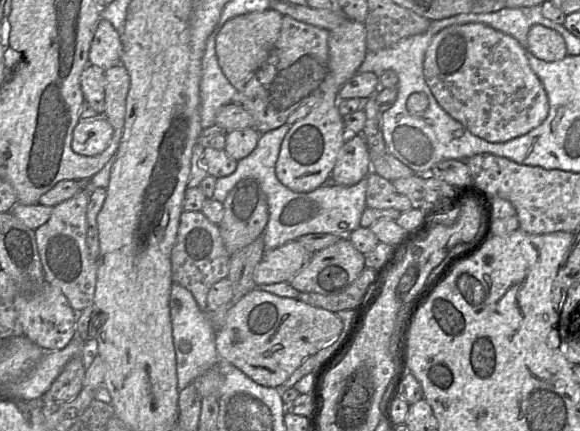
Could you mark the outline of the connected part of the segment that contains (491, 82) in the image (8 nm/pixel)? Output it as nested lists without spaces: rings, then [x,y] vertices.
[[[482,23],[448,26],[439,31],[428,46],[423,74],[440,107],[471,134],[491,143],[522,136],[542,124],[549,112],[547,94],[532,71],[525,50],[516,39]]]

